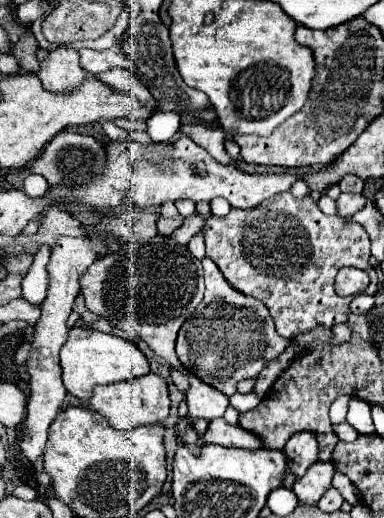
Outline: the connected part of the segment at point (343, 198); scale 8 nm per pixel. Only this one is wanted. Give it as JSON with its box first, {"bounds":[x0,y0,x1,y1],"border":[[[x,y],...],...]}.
{"bounds":[336,194,366,218],"border":[[[340,194],[340,198],[336,200],[338,214],[344,218],[352,218],[364,204],[366,204],[366,198],[362,194]]]}

